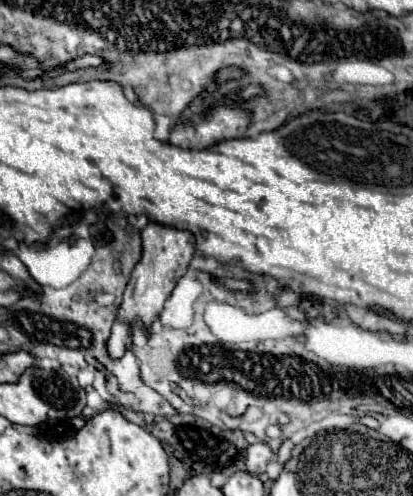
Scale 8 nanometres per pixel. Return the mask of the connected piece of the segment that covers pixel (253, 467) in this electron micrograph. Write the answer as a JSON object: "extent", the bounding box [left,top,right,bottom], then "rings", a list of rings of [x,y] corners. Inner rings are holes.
{"extent":[247,442,273,474],"rings":[[[265,442],[251,444],[247,448],[247,472],[263,474],[267,464],[269,464],[269,460],[271,460],[271,456],[273,456],[273,452]]]}

